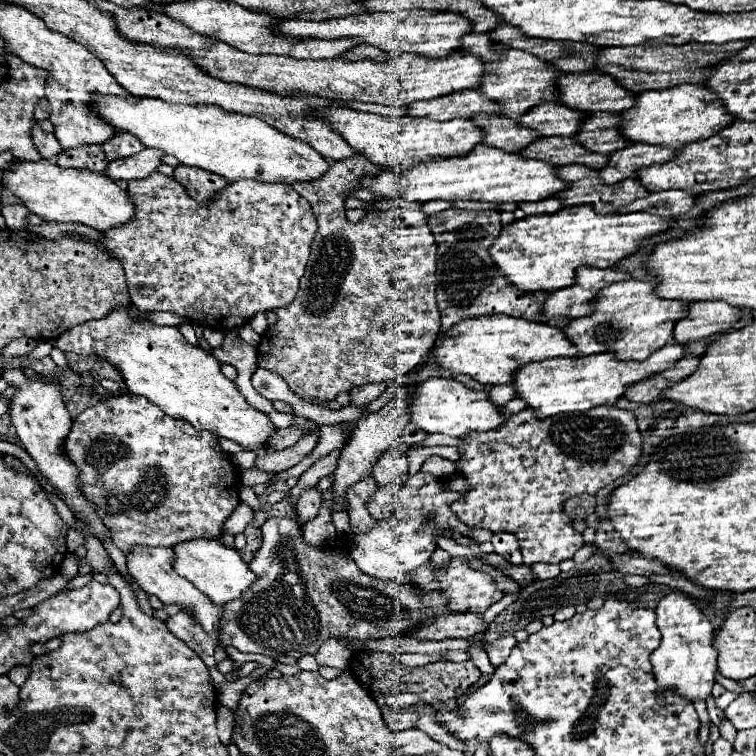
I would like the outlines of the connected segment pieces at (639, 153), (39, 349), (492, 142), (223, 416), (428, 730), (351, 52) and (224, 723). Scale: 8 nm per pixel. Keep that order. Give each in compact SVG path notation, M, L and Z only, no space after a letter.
M630 143L624 149L618 149L608 157L608 163L604 169L598 171L598 177L610 185L618 183L626 177L634 177L634 173L640 167L648 167L654 163L664 163L674 155L674 149L664 149L656 145L646 143Z
M52 340L39 341L37 347L32 350L27 356L32 359L42 359L46 356L49 356L53 349L53 344L50 342L52 342Z
M476 115L472 123L484 131L484 145L510 153L524 149L538 137L538 133L532 133L532 129L520 127L514 119L500 115Z
M128 307L112 311L104 319L74 325L54 341L54 347L64 353L72 351L80 355L100 355L122 371L130 393L146 397L168 415L188 419L198 431L228 437L236 441L242 451L266 451L268 441L276 433L272 419L248 405L236 383L222 375L220 363L200 347L188 343L180 335L178 327L158 327L146 319L136 323L136 315L138 313Z
M426 711L426 713L422 713L422 717L420 717L420 727L422 727L422 731L424 731L430 739L434 739L436 743L446 745L446 747L450 747L450 749L466 751L466 743L456 741L452 735L444 733L444 729L440 729L440 727L436 725L436 721L432 721L432 717L430 717L430 713L428 713L428 711Z
M356 45L356 47L348 49L346 53L342 53L340 59L344 59L344 61L360 61L360 59L384 61L384 59L388 59L388 53L384 53L384 51L376 49L376 47L370 47L370 45Z
M218 707L216 709L216 717L218 717L218 737L222 739L224 745L230 743L232 739L232 731L234 731L234 713L228 707Z

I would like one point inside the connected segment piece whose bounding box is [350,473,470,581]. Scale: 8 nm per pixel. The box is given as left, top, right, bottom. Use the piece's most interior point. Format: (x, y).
(392, 549)

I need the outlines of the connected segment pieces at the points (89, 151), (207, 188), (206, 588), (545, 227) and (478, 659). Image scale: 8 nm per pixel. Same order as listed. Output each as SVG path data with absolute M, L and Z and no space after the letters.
M82 145L68 151L62 151L56 157L56 163L60 167L72 167L72 169L90 169L96 173L104 173L108 167L108 159L100 145Z
M182 163L174 167L174 179L180 181L188 189L188 193L192 193L192 197L196 197L196 201L200 203L206 203L216 191L224 189L224 185L228 183L224 177L216 173L208 173L204 169Z
M194 539L184 541L180 545L174 545L176 563L174 569L178 575L188 579L196 589L206 593L216 605L226 605L230 601L236 601L242 597L244 591L248 591L254 581L256 573L242 561L236 549L222 545L218 539Z
M574 205L574 207L564 207L552 215L542 213L542 215L530 215L524 219L516 219L508 225L502 227L500 235L494 239L490 245L488 253L494 261L494 265L504 273L504 277L520 291L556 291L562 287L572 285L574 281L574 271L580 265L590 265L598 269L612 267L616 261L620 261L624 255L630 255L636 251L642 239L660 233L668 227L666 217L650 215L650 213L612 213L612 215L598 215L594 213L588 205Z
M474 633L472 637L468 637L468 649L466 649L466 653L468 653L468 657L470 657L470 661L484 673L484 675L492 675L494 673L494 667L490 665L490 661L488 661L488 653L486 653L486 649L484 649L484 633Z

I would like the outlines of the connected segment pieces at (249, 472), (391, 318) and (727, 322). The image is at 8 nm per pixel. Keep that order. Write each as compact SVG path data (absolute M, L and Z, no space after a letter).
M252 467L241 472L241 482L245 486L252 487L253 485L270 481L274 475L275 474L273 473L264 473L262 471L258 471Z
M354 155L354 157L342 159L342 161L334 161L332 167L328 169L328 173L324 173L322 177L318 177L314 181L296 181L296 183L292 183L292 189L296 193L300 193L312 205L312 211L314 211L316 221L318 221L318 231L316 231L316 237L310 245L310 261L308 261L306 271L300 279L298 295L286 307L276 309L278 323L272 327L272 333L268 329L262 335L262 341L258 345L258 367L264 367L268 371L278 373L288 383L288 387L304 399L330 401L340 391L350 391L352 387L358 387L358 385L392 381L396 377L402 377L424 359L424 353L428 351L428 347L432 347L432 341L436 339L436 331L440 331L440 313L438 313L436 295L434 295L436 293L436 241L434 241L432 231L428 227L428 217L422 211L390 209L390 211L380 211L380 213L368 213L364 217L364 221L350 223L344 215L344 199L346 199L344 193L348 193L350 189L356 189L356 185L348 185L348 181L352 181L352 177L358 177L360 173L376 173L376 169L380 169L380 167L368 163L366 157Z
M696 301L690 303L686 315L674 325L674 341L684 345L688 341L704 339L720 331L728 331L738 321L738 307L724 301Z

